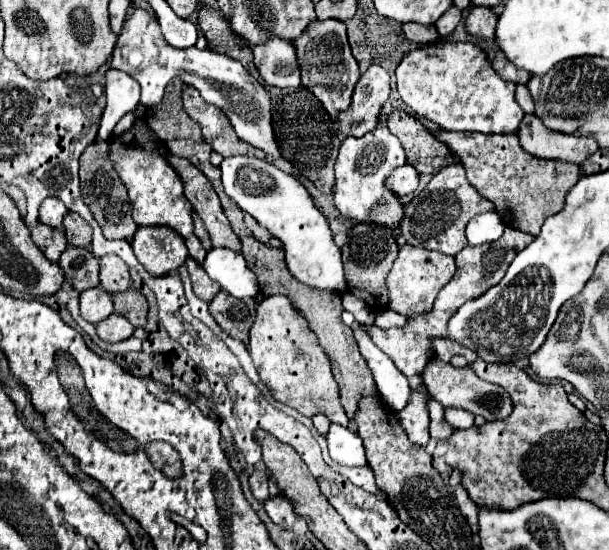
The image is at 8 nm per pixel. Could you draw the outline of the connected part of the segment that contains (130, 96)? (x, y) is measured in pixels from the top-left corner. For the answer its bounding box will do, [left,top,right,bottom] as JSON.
[99,70,139,140]

